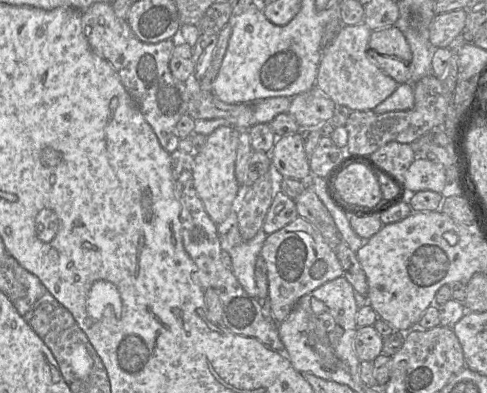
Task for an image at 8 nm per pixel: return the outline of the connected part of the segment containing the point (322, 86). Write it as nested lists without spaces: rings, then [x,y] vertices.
[[[364,23],[342,25],[332,42],[322,51],[315,87],[336,106],[348,107],[352,111],[373,110],[398,86],[368,57],[367,46],[371,32]]]

